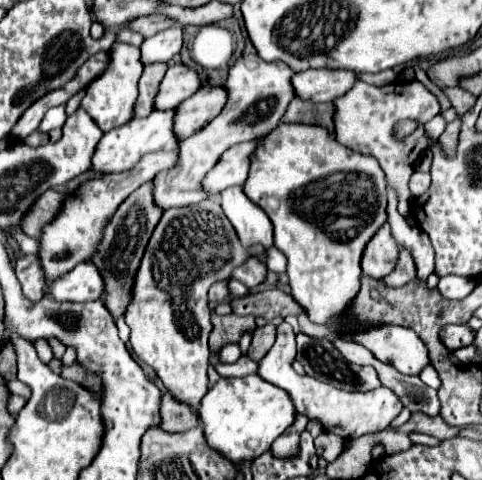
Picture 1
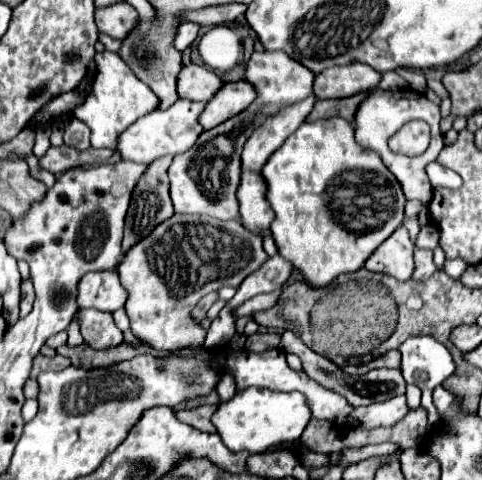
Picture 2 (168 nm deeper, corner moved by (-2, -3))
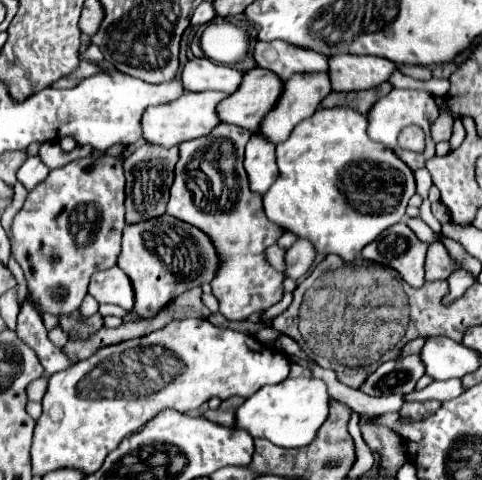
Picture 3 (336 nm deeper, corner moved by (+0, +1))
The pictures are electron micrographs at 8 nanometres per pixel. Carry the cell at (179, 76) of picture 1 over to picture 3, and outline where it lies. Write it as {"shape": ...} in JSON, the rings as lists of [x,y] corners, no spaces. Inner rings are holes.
{"shape":[[[192,58],[182,68],[180,78],[184,82],[184,88],[190,92],[220,90],[220,92],[232,94],[240,86],[242,76],[244,76],[242,70],[214,64],[208,58]]]}

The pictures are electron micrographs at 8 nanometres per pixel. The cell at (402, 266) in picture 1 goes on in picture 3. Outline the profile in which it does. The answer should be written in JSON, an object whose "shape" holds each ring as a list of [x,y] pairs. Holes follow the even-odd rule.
{"shape":[[[434,242],[428,248],[426,256],[426,280],[436,282],[436,280],[448,280],[448,276],[458,270],[458,262],[450,256],[446,246],[442,242]]]}

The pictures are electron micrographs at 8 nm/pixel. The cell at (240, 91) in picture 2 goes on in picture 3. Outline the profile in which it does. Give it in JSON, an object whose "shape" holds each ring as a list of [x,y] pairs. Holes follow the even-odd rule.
{"shape":[[[254,68],[244,74],[240,88],[218,104],[218,116],[224,122],[256,132],[260,120],[276,106],[282,88],[284,82],[280,76],[264,68]]]}

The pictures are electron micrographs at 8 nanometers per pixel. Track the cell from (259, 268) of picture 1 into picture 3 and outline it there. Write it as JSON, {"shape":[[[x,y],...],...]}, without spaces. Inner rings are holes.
{"shape":[[[298,240],[286,252],[286,276],[298,280],[302,278],[316,260],[316,248],[308,244],[308,240]]]}

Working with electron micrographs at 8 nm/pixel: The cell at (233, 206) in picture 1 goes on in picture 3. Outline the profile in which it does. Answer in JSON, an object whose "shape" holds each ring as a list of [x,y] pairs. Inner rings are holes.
{"shape":[[[252,132],[252,138],[246,144],[244,168],[250,178],[250,188],[262,196],[278,176],[274,144],[268,144],[268,140],[264,140],[264,136],[260,136],[258,132]]]}

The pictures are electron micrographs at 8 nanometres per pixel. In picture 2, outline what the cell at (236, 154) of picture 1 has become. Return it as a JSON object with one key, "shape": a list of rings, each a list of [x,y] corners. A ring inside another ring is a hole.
{"shape":[[[308,96],[308,100],[280,110],[276,116],[270,116],[260,128],[256,128],[242,150],[242,172],[260,172],[270,154],[304,122],[312,110],[312,104],[314,96]]]}

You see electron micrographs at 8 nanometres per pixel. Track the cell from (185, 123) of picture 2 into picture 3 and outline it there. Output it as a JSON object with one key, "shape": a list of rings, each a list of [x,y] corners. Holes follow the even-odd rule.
{"shape":[[[186,92],[184,96],[180,96],[178,100],[174,100],[170,104],[148,108],[142,118],[144,140],[170,148],[170,146],[178,146],[186,140],[208,136],[208,132],[212,128],[216,128],[216,124],[222,122],[216,114],[216,106],[224,98],[228,98],[228,94],[224,94],[224,92]]]}

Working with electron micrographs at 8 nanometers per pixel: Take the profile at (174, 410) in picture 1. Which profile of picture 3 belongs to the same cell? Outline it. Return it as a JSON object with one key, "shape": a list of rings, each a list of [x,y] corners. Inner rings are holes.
{"shape":[[[242,396],[228,398],[228,400],[224,400],[224,402],[220,404],[218,410],[208,410],[208,412],[204,414],[204,418],[212,420],[212,422],[216,422],[216,424],[222,424],[222,426],[234,426],[234,424],[236,424],[234,412],[236,412],[236,408],[238,408],[242,402],[244,402]]]}

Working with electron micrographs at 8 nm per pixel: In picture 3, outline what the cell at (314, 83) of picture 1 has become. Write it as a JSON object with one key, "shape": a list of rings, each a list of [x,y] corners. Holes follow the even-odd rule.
{"shape":[[[340,54],[330,58],[330,78],[334,92],[352,92],[352,90],[368,90],[386,82],[396,64],[392,60],[376,58],[376,56],[352,56]]]}

